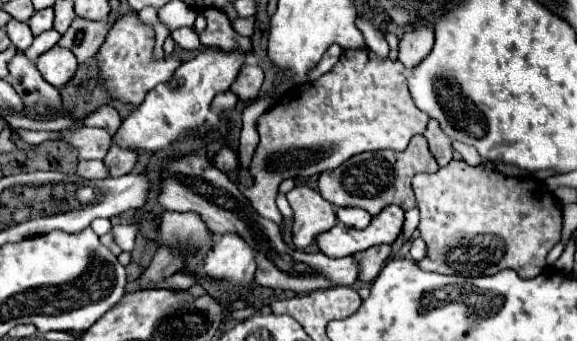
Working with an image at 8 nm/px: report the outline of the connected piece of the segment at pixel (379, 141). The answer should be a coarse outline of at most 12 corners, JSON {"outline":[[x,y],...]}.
{"outline":[[344,50],[258,118],[242,194],[406,150],[428,116],[400,62]]}

